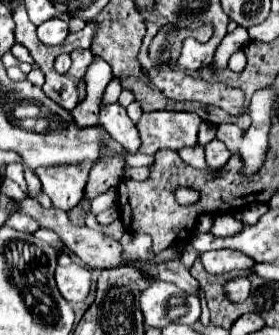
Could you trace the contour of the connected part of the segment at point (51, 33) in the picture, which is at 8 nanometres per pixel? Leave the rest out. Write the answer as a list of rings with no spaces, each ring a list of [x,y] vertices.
[[[57,17],[45,21],[45,23],[41,23],[41,25],[37,27],[39,39],[41,39],[43,43],[47,43],[47,45],[59,45],[59,43],[67,37],[67,33],[69,33],[67,21],[57,19]]]

